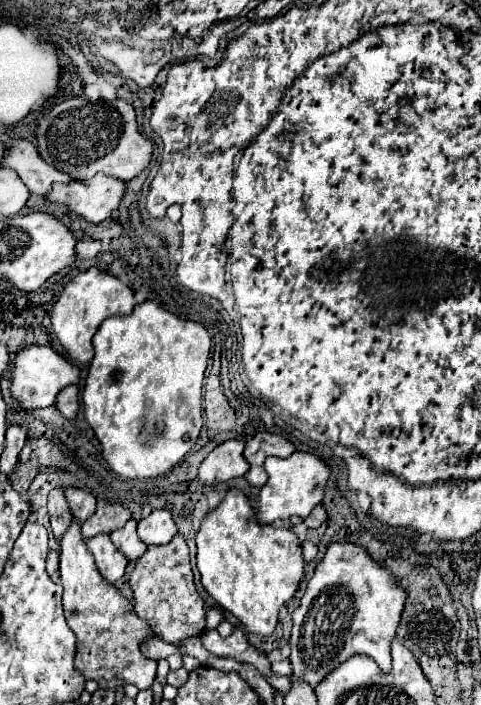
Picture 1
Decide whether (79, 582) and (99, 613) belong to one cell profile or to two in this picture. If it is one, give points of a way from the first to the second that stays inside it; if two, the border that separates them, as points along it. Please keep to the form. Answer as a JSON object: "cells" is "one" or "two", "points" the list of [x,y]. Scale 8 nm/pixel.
{"cells":"one","points":[[90,596]]}

